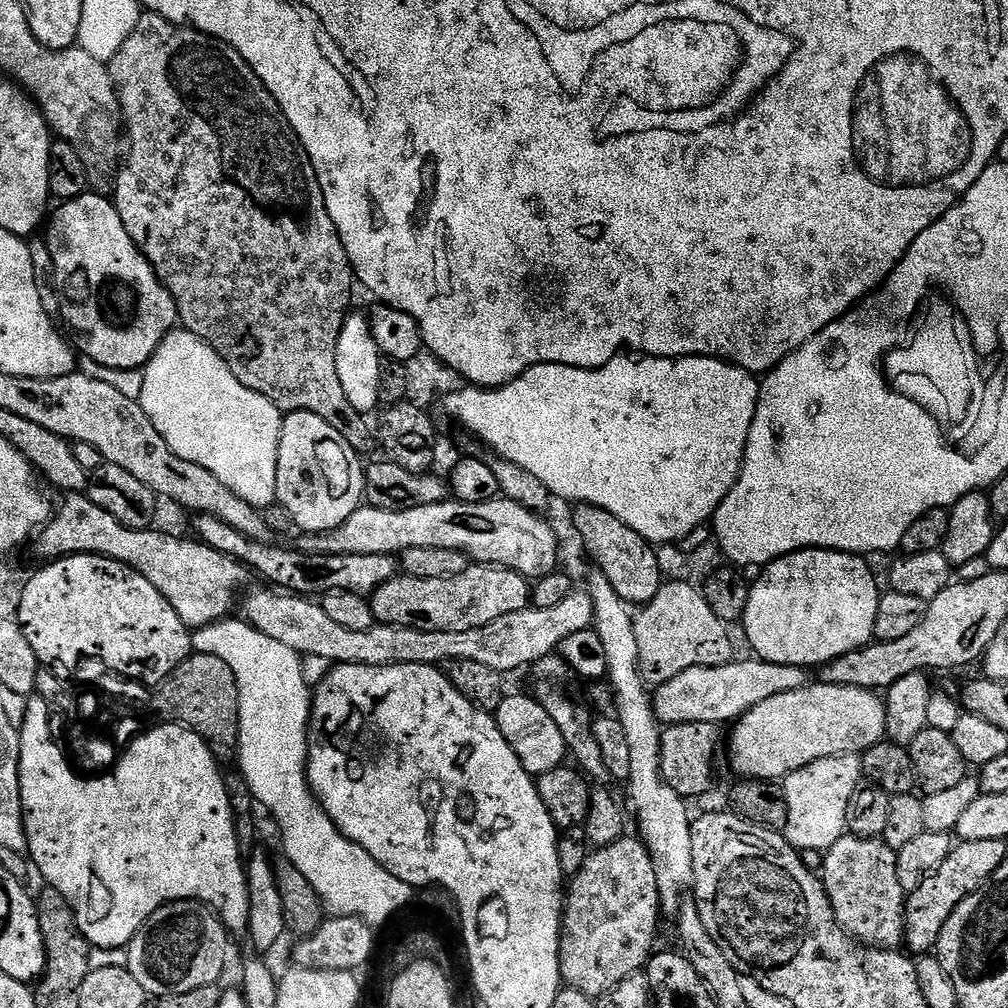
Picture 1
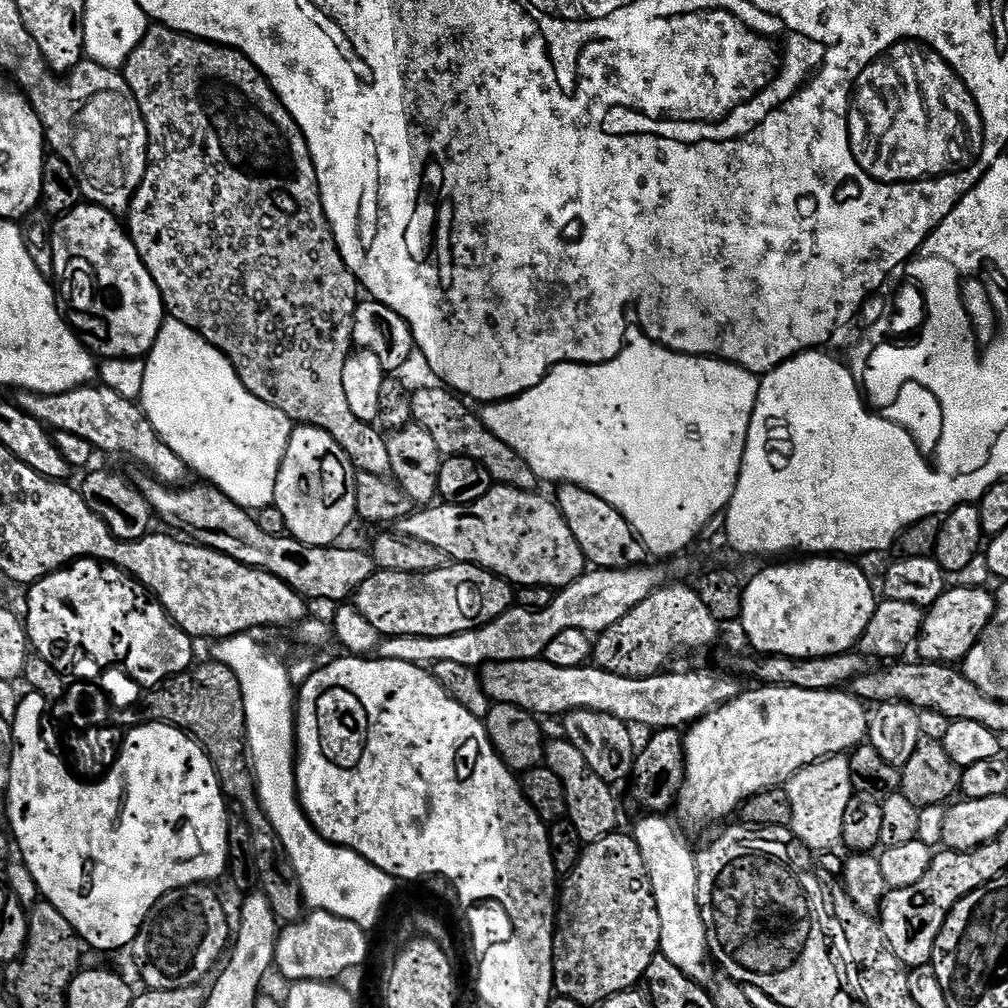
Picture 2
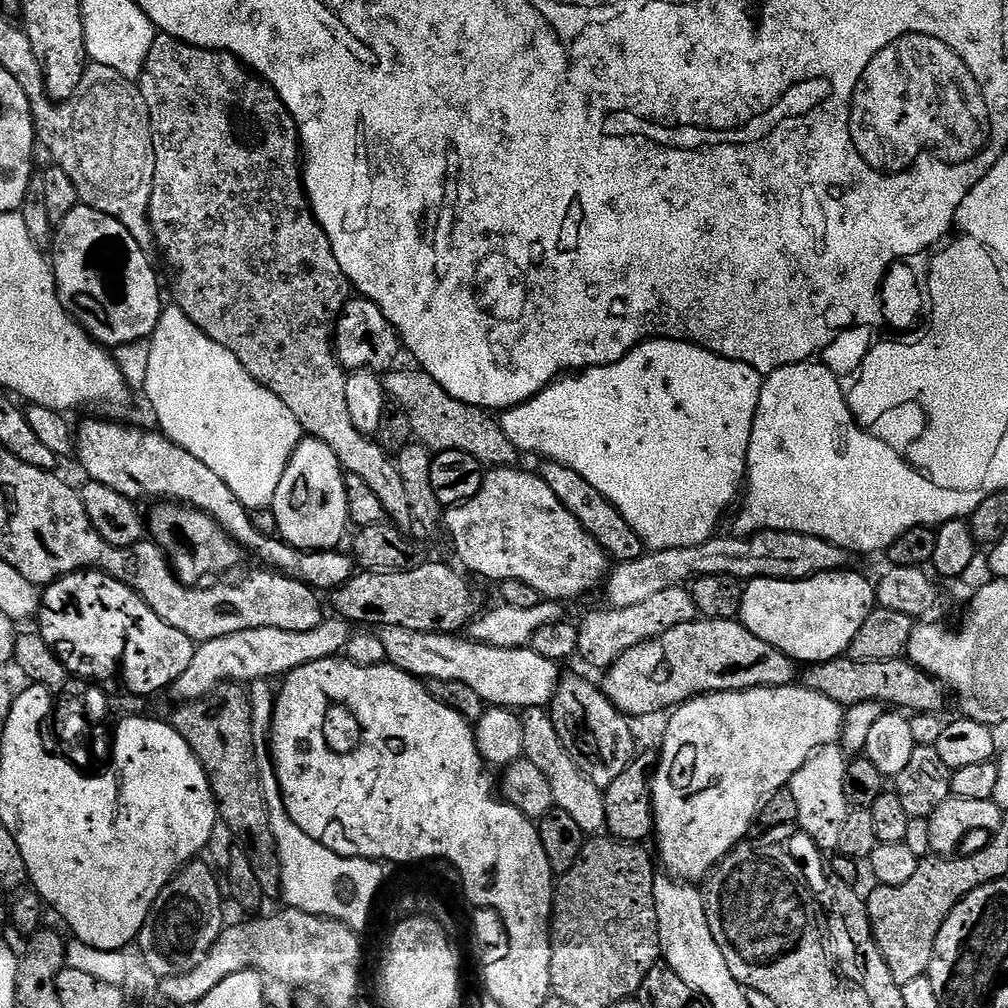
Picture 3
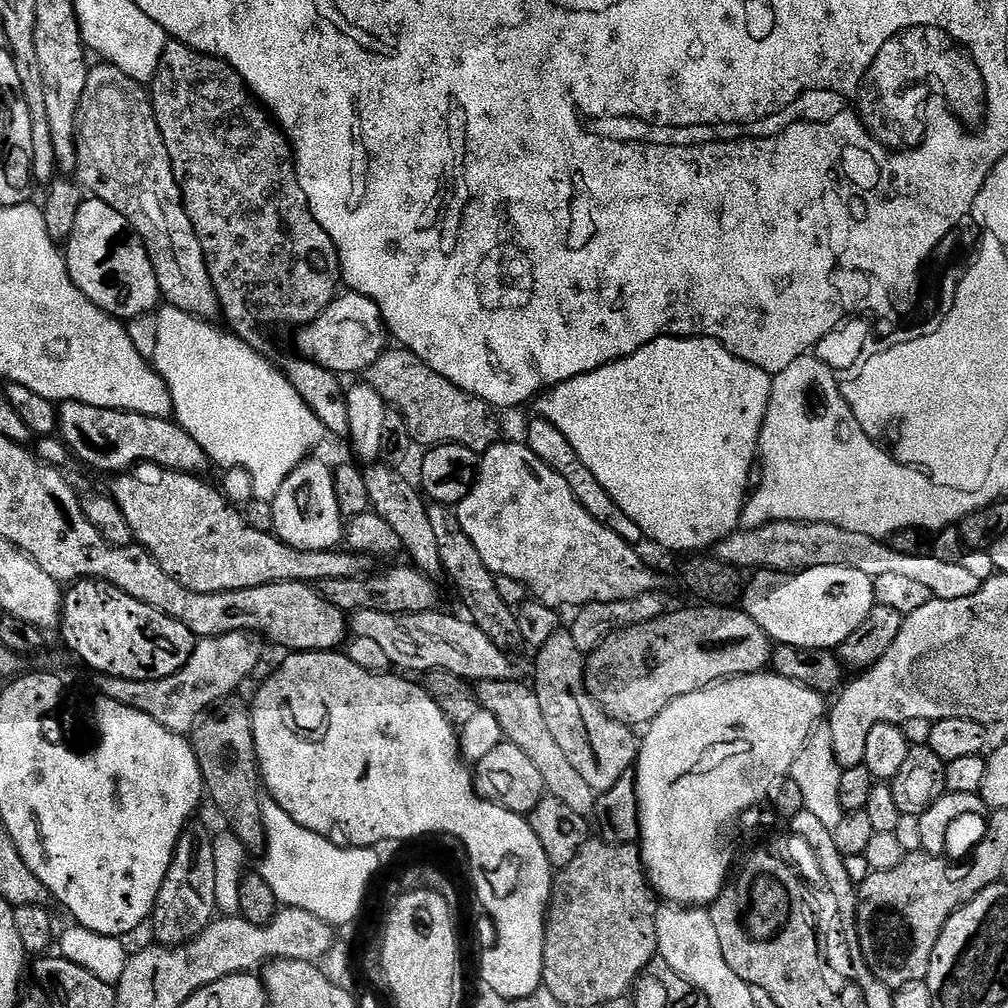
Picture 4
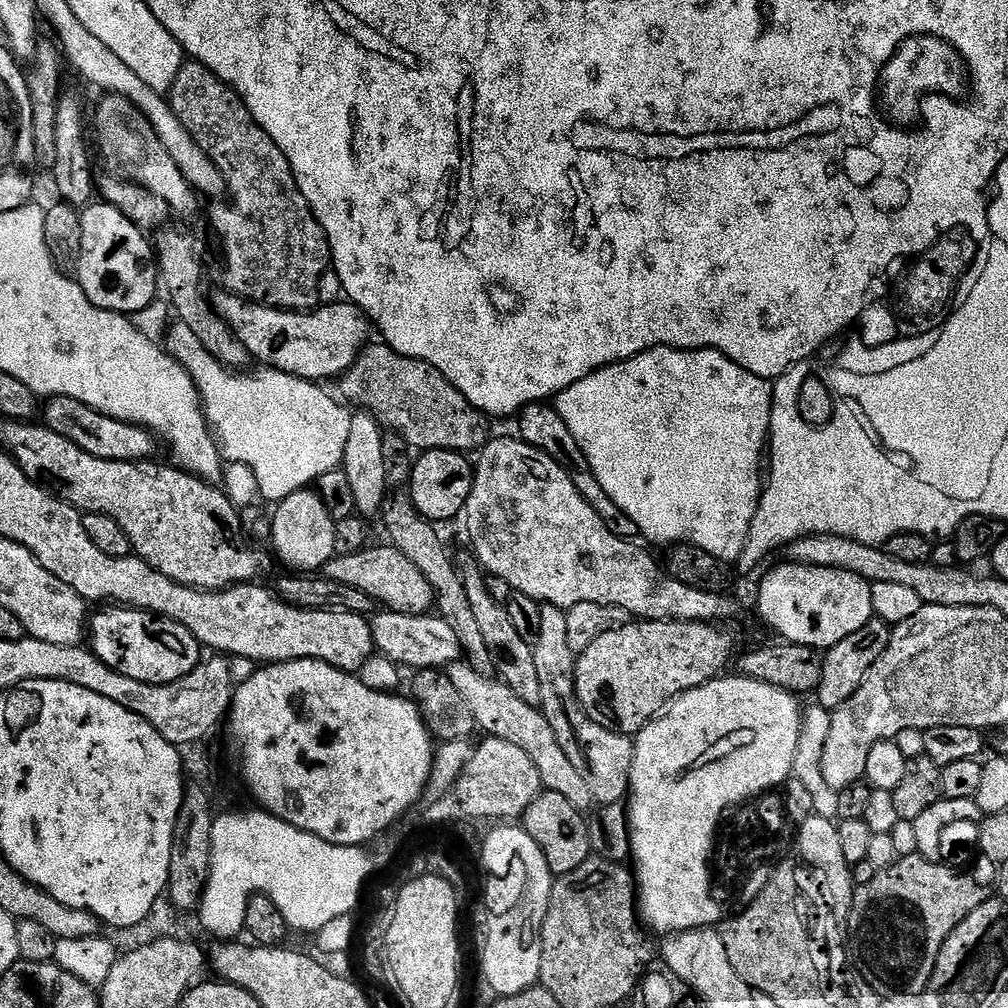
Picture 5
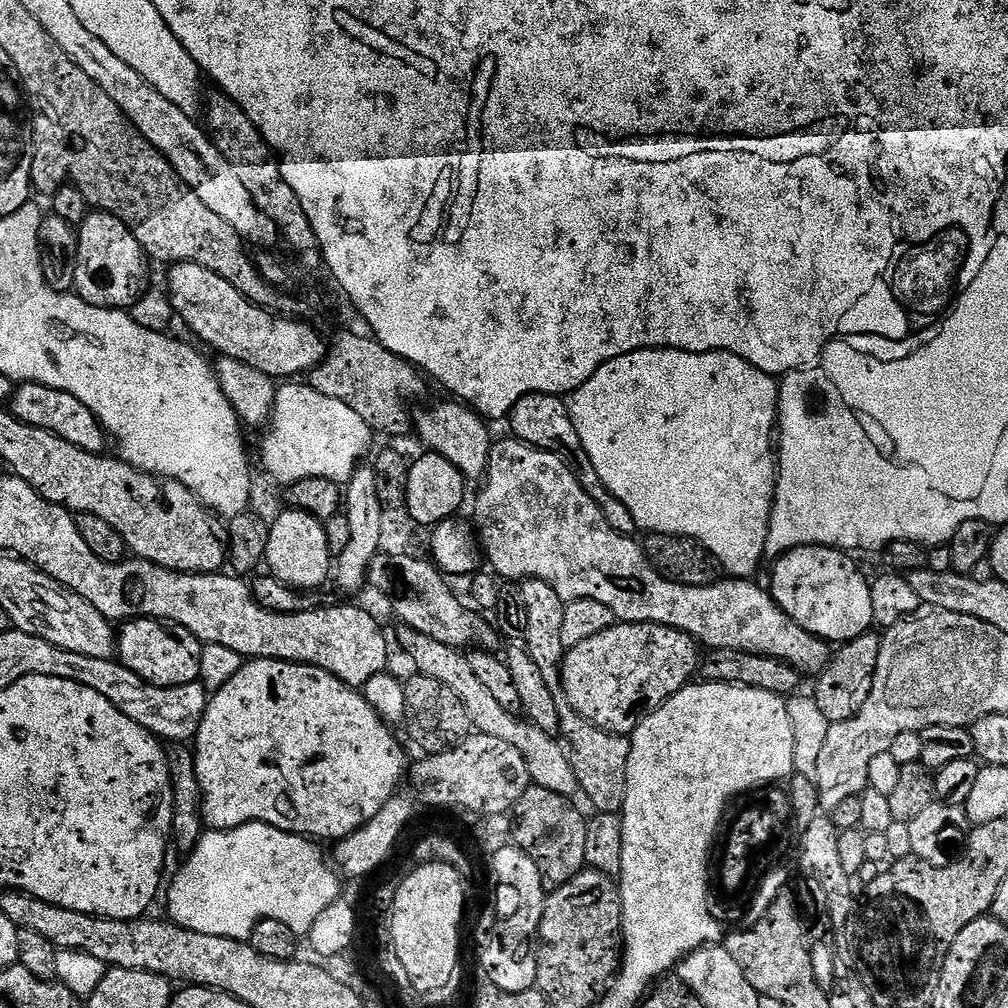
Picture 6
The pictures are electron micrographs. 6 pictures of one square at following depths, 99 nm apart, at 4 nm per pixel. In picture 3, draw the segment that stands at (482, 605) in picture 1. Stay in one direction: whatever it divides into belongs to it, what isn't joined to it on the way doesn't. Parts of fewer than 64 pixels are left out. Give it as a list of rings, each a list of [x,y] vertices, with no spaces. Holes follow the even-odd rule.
[[[433,562],[408,572],[357,571],[342,587],[335,589],[335,615],[353,626],[459,633],[467,629],[478,615],[476,596],[472,593],[473,581],[460,572],[455,572],[448,564]]]

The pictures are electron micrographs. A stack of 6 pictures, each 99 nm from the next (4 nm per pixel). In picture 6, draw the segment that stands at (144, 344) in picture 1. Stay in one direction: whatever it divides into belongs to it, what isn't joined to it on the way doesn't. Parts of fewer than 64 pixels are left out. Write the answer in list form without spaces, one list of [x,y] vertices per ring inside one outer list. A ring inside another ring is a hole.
[[[93,211],[78,228],[77,270],[75,295],[81,296],[96,308],[131,310],[149,291],[148,264],[150,257],[144,253],[138,238],[117,216],[109,212]]]

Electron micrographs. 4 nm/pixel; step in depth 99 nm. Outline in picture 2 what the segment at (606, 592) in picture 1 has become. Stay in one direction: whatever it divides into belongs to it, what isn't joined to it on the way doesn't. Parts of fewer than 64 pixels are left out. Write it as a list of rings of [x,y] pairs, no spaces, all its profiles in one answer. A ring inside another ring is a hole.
[[[644,814],[634,829],[638,850],[642,850],[642,862],[646,862],[646,874],[650,874],[650,886],[658,906],[658,922],[662,922],[659,955],[674,962],[682,974],[704,982],[707,981],[710,953],[702,910],[698,906],[696,852],[688,845],[683,836],[685,833],[675,823],[672,825],[668,818],[664,814]]]

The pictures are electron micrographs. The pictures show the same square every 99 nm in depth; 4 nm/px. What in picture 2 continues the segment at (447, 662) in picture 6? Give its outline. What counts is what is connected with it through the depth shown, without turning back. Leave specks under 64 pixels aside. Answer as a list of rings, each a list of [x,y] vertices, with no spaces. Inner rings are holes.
[[[566,738],[549,739],[544,749],[544,764],[558,778],[562,778],[562,786],[566,790],[566,819],[578,830],[581,845],[587,846],[598,842],[598,838],[606,838],[611,832],[617,831],[620,820],[620,808],[616,805],[613,785],[606,783],[590,766],[586,766],[586,758],[582,758],[578,746],[571,744]]]

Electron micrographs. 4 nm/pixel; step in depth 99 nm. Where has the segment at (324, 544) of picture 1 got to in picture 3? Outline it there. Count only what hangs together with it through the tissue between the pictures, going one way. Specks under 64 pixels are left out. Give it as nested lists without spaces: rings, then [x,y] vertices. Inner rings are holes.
[[[520,466],[491,469],[484,477],[482,490],[478,490],[478,494],[466,503],[449,507],[442,524],[446,532],[448,528],[448,536],[452,539],[452,548],[456,551],[457,558],[465,564],[463,567],[473,577],[485,576],[494,582],[524,582],[548,602],[576,600],[579,596],[594,591],[599,584],[601,587],[610,571],[608,553],[602,550],[602,546],[598,546],[582,522],[578,522],[578,518],[574,518],[574,514],[562,506],[558,494],[546,486],[539,474],[535,471],[523,472]]]

